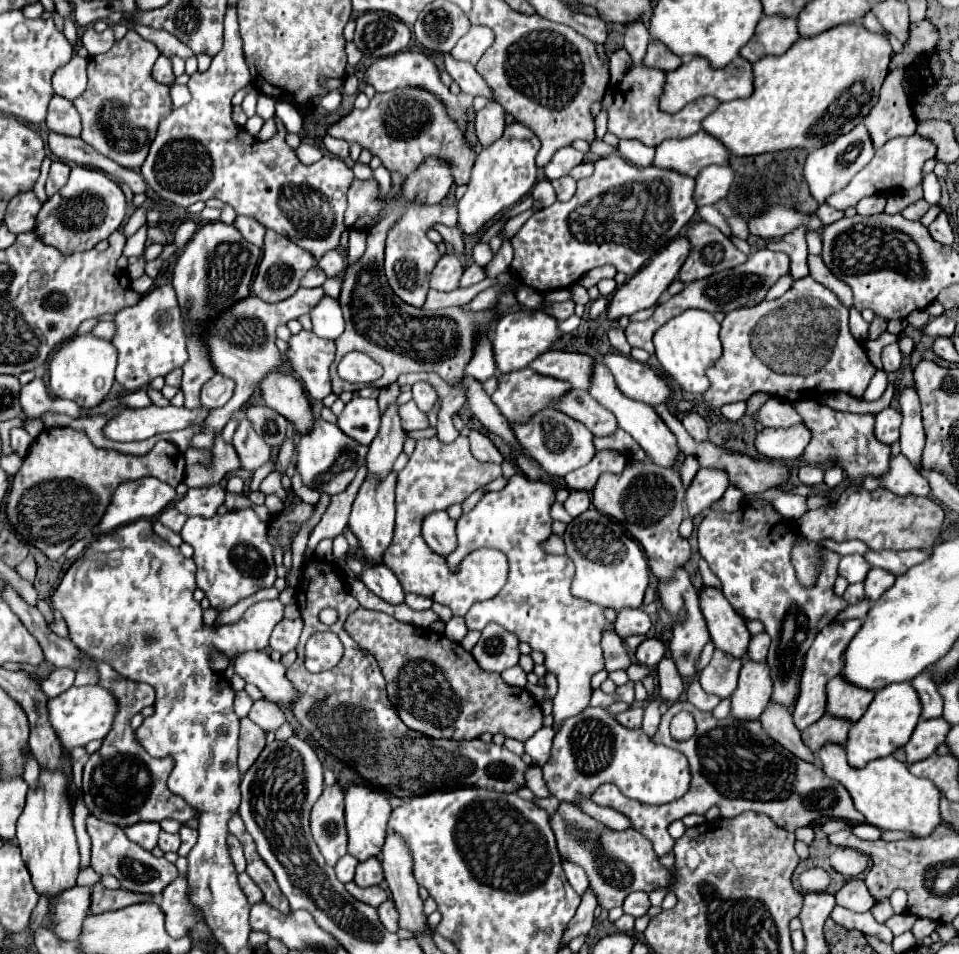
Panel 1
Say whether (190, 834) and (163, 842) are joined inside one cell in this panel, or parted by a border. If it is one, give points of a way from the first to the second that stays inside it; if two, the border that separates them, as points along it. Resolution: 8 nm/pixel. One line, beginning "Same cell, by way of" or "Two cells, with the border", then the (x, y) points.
Two cells, with the border (178, 852), (179, 846), (181, 845), (181, 837), (179, 834)

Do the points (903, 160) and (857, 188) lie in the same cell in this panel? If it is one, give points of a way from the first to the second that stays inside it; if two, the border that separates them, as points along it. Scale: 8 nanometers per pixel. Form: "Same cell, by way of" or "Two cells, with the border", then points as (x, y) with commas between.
Same cell, by way of (882, 170)

